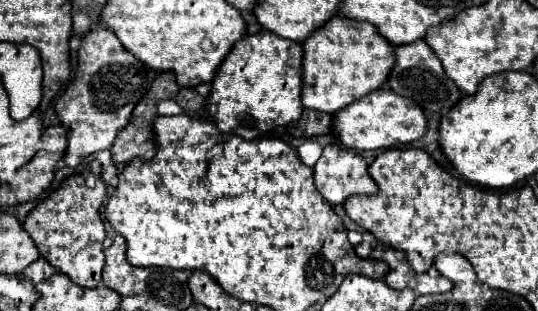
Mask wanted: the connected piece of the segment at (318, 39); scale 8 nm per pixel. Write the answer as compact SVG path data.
M344 16L328 20L304 44L304 86L302 104L312 110L334 114L354 100L368 96L384 86L388 72L392 72L394 46L388 46L384 36L368 22L356 22Z

